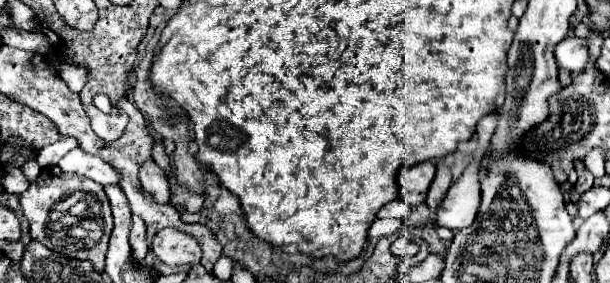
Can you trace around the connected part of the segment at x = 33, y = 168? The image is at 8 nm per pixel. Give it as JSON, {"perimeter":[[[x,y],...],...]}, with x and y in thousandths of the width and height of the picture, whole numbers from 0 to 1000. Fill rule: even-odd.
{"perimeter":[[[49,562],[38,580],[34,597],[41,615],[41,625],[48,633],[48,647],[57,647],[57,633],[64,625],[69,594],[57,562]]]}

